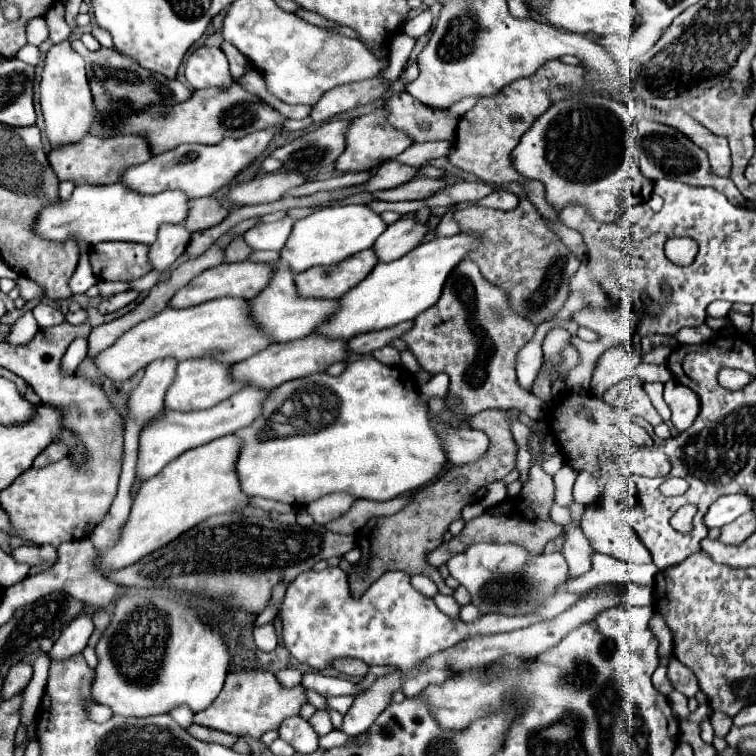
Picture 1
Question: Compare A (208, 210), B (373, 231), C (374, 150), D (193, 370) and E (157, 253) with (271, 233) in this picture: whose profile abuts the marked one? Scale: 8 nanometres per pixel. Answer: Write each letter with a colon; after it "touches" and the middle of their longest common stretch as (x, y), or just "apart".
A: apart
B: touches (288, 236)
C: apart
D: apart
E: apart

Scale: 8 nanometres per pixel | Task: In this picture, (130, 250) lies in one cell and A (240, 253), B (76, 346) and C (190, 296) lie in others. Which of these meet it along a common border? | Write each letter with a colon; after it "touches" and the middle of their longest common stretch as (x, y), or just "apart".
A: apart
B: apart
C: apart

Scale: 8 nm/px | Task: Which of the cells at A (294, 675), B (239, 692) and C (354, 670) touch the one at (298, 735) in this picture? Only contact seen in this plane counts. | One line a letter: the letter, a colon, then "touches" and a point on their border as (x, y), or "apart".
A: apart
B: touches (285, 719)
C: apart

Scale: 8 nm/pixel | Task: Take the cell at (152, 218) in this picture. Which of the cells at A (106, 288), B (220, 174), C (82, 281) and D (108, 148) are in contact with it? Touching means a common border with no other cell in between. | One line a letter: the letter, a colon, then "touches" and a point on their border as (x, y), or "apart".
A: apart
B: touches (155, 193)
C: touches (84, 242)
D: touches (98, 184)

